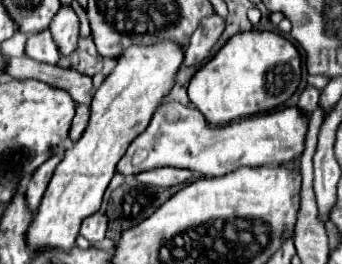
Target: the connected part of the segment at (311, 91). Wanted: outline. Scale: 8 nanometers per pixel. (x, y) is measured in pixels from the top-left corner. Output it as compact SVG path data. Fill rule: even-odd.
M306 86L306 90L300 94L298 108L302 108L302 112L304 112L306 116L310 116L310 114L318 108L318 96L320 96L320 92L318 92L316 88Z

